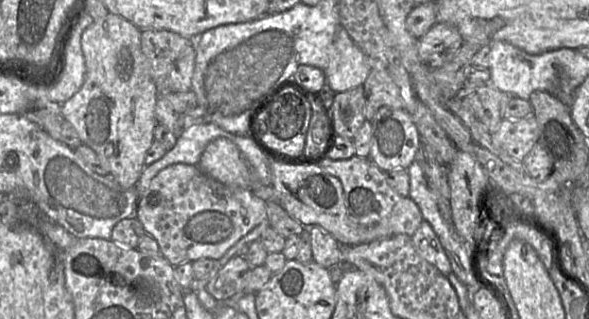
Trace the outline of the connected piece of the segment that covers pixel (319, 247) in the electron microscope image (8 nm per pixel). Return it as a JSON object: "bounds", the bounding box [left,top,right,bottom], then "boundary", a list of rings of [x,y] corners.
{"bounds":[305,227,341,268],"boundary":[[[305,227],[309,233],[312,261],[324,268],[340,263],[341,244],[321,227]]]}

